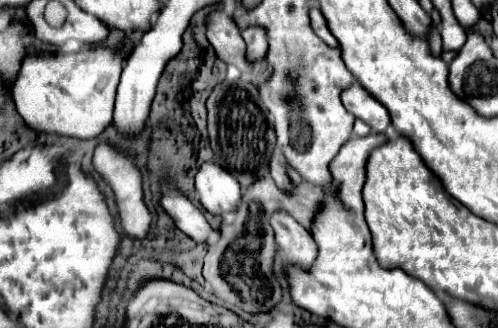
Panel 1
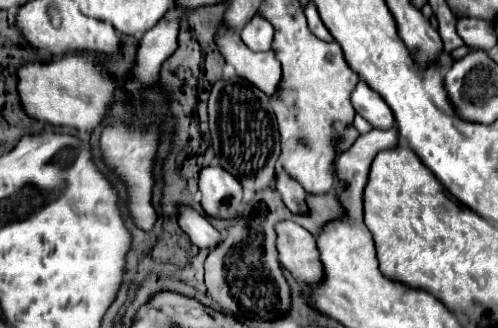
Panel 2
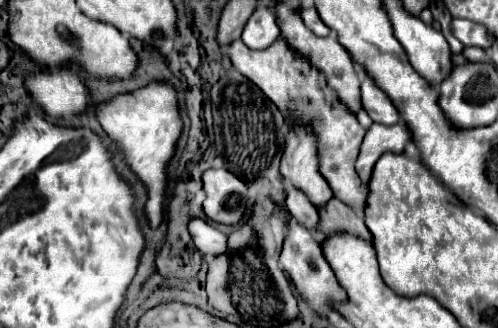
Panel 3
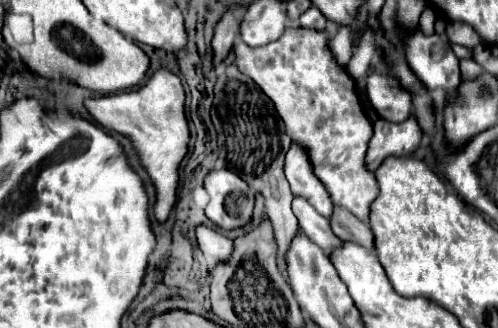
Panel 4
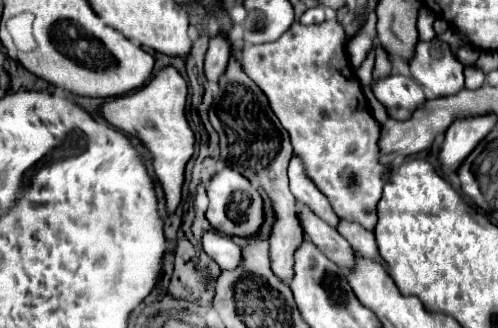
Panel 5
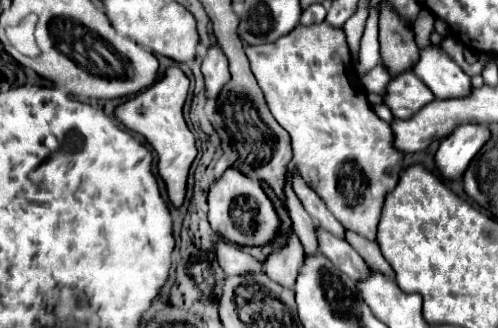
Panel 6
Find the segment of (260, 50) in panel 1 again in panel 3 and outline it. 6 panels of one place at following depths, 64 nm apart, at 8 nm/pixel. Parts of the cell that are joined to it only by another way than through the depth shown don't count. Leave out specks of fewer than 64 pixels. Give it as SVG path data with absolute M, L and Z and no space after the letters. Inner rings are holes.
M262 6L252 12L242 32L244 44L252 50L268 48L278 36L280 36L280 24L276 12L272 8L262 8Z

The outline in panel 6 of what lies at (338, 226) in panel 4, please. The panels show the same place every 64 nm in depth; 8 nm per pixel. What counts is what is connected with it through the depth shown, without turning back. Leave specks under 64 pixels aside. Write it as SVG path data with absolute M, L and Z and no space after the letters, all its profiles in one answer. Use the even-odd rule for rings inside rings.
M346 232L346 240L348 240L350 246L366 260L366 264L368 264L372 270L378 270L378 272L382 272L382 274L388 276L388 278L394 276L390 264L384 260L384 256L382 256L382 252L380 252L380 248L378 248L376 242L370 242L370 240L362 238L362 236L356 234L356 232Z

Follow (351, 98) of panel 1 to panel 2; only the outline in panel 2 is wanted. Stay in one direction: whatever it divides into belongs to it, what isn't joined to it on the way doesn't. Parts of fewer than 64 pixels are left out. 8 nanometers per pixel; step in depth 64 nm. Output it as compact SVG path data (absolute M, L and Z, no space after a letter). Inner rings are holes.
M360 80L356 90L352 92L352 104L354 104L356 112L362 114L374 128L382 128L382 130L392 128L396 124L392 110L388 108L388 104L384 102L384 98L378 92L368 90L366 86L368 84L364 84L364 80Z

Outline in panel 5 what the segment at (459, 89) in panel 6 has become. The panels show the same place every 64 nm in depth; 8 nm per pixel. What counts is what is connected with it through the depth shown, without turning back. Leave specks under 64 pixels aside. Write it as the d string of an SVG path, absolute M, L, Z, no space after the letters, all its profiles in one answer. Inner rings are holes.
M438 38L430 42L418 42L416 56L408 64L410 64L412 78L434 96L450 96L452 92L464 90L464 66L452 54L450 46Z

